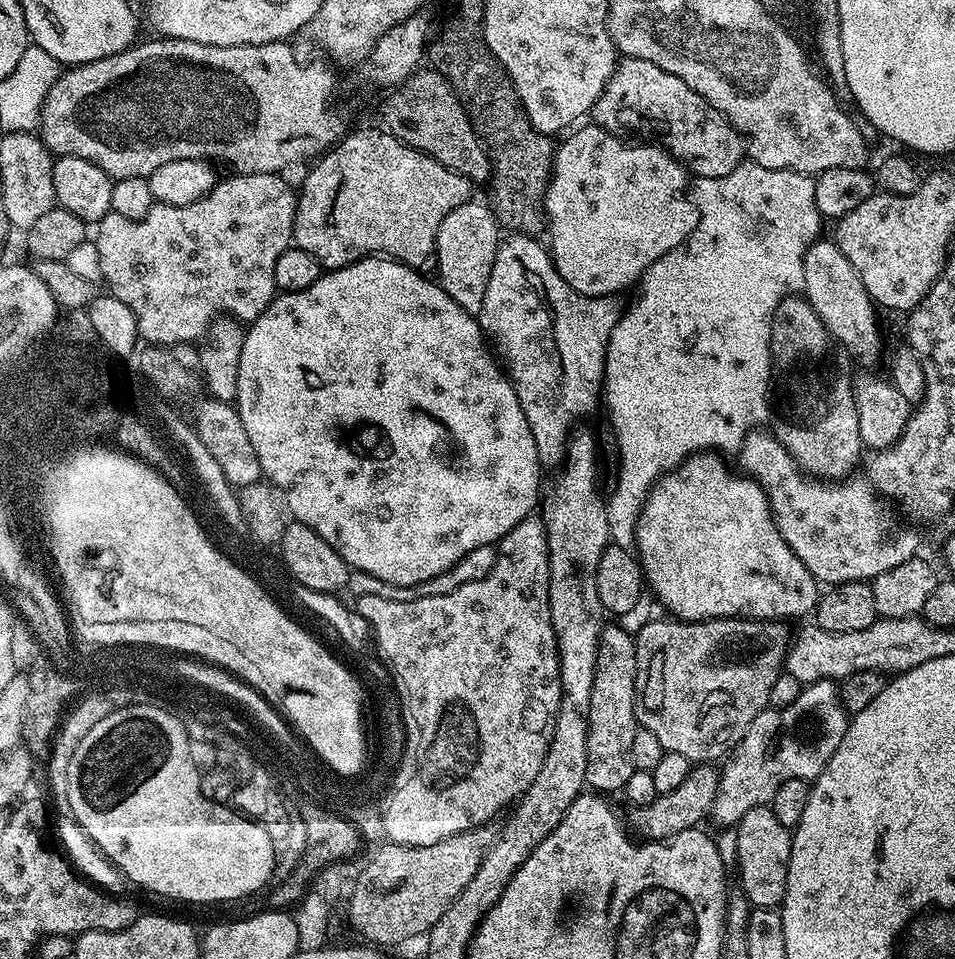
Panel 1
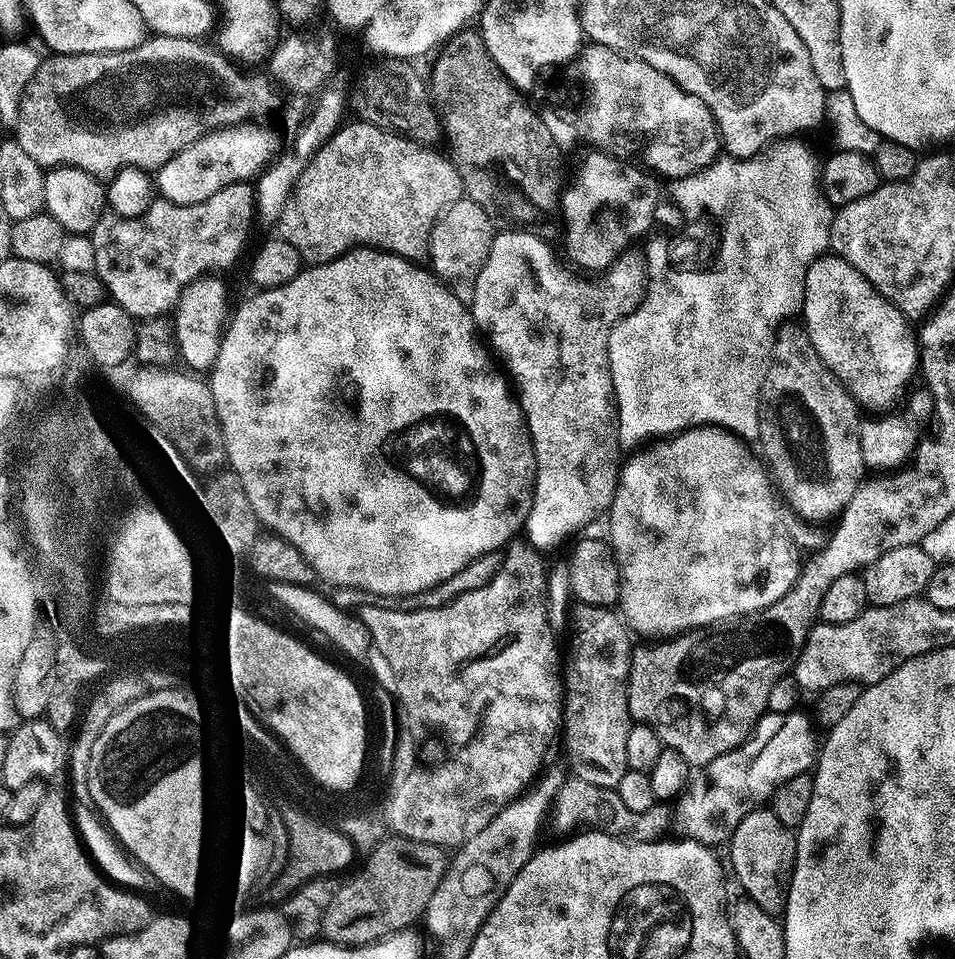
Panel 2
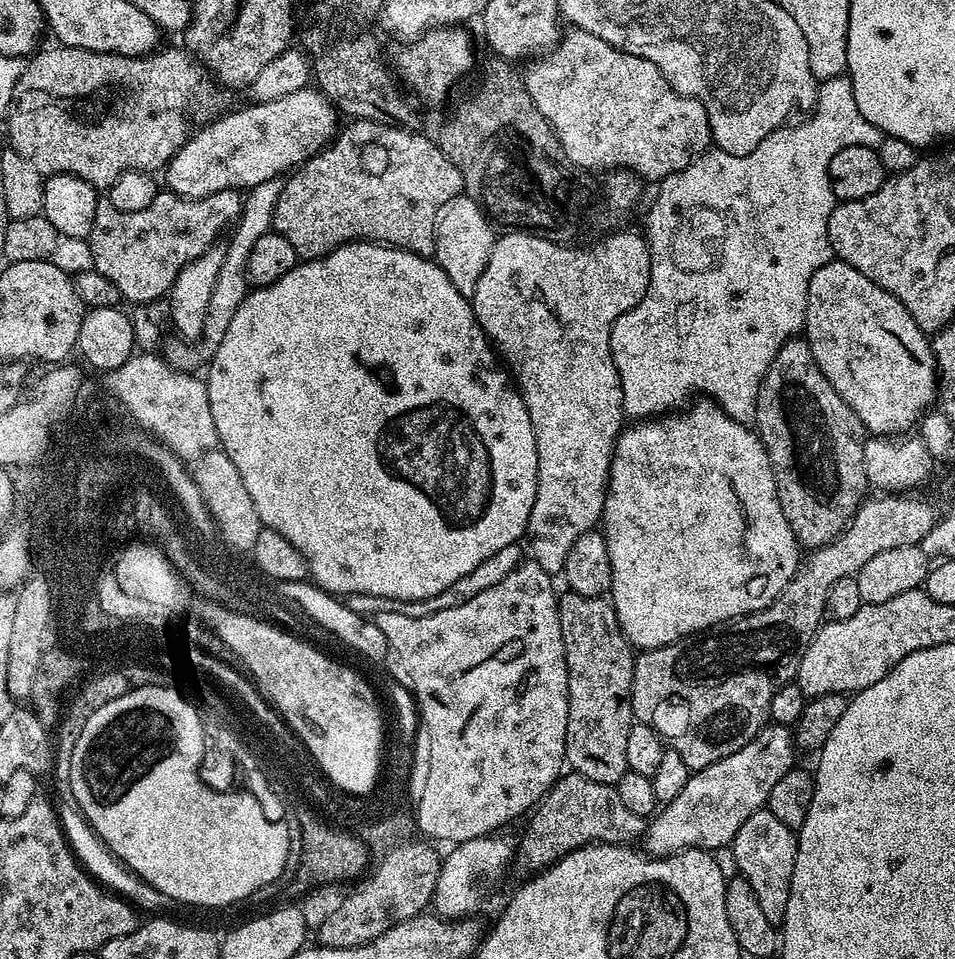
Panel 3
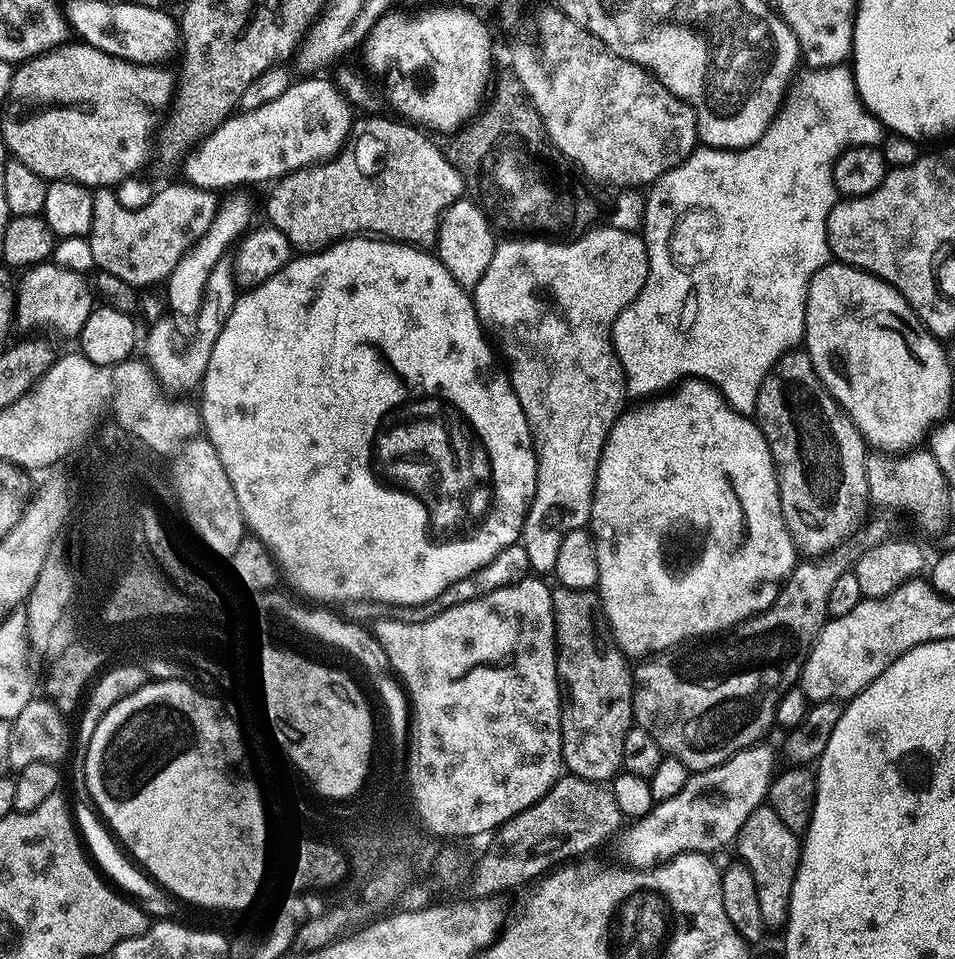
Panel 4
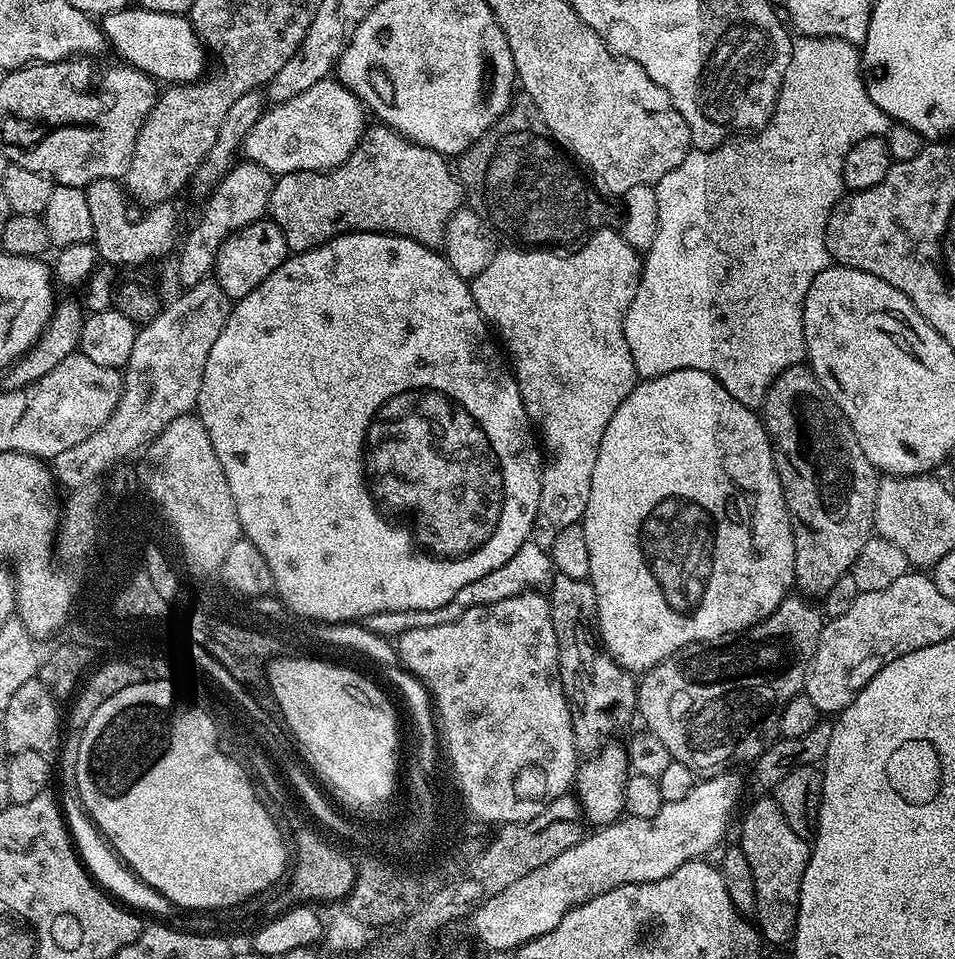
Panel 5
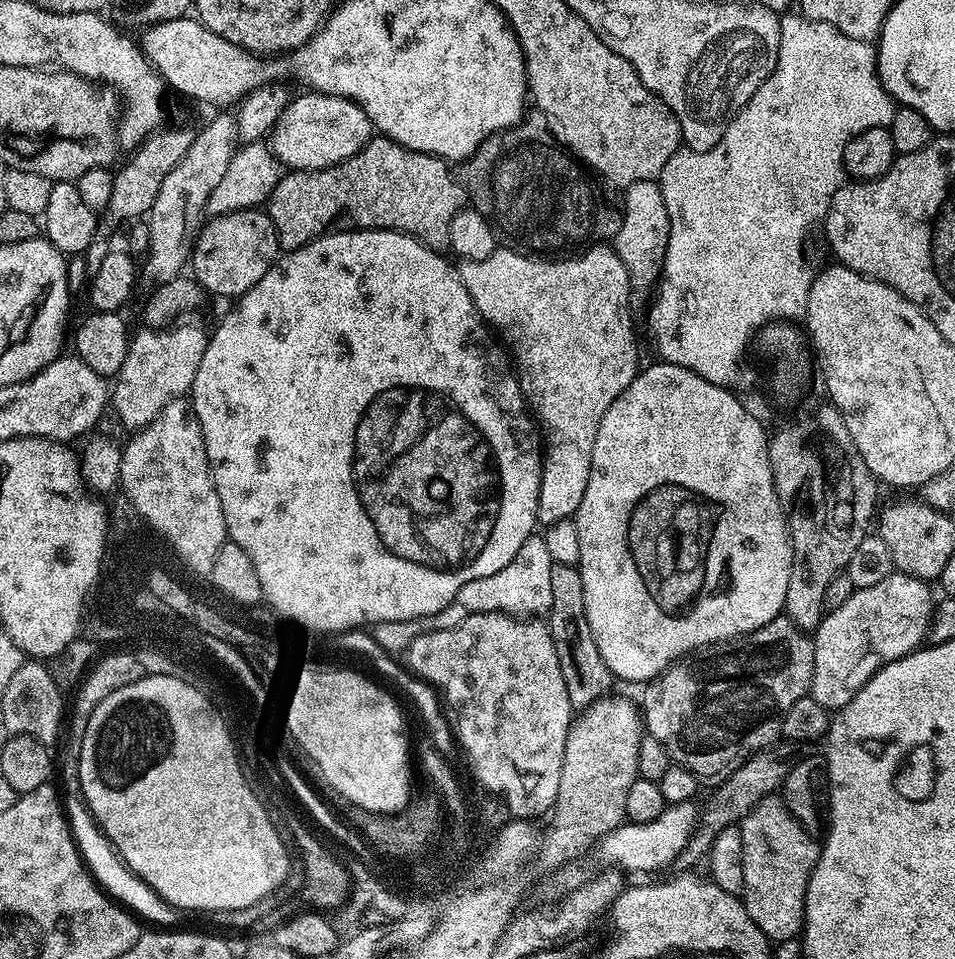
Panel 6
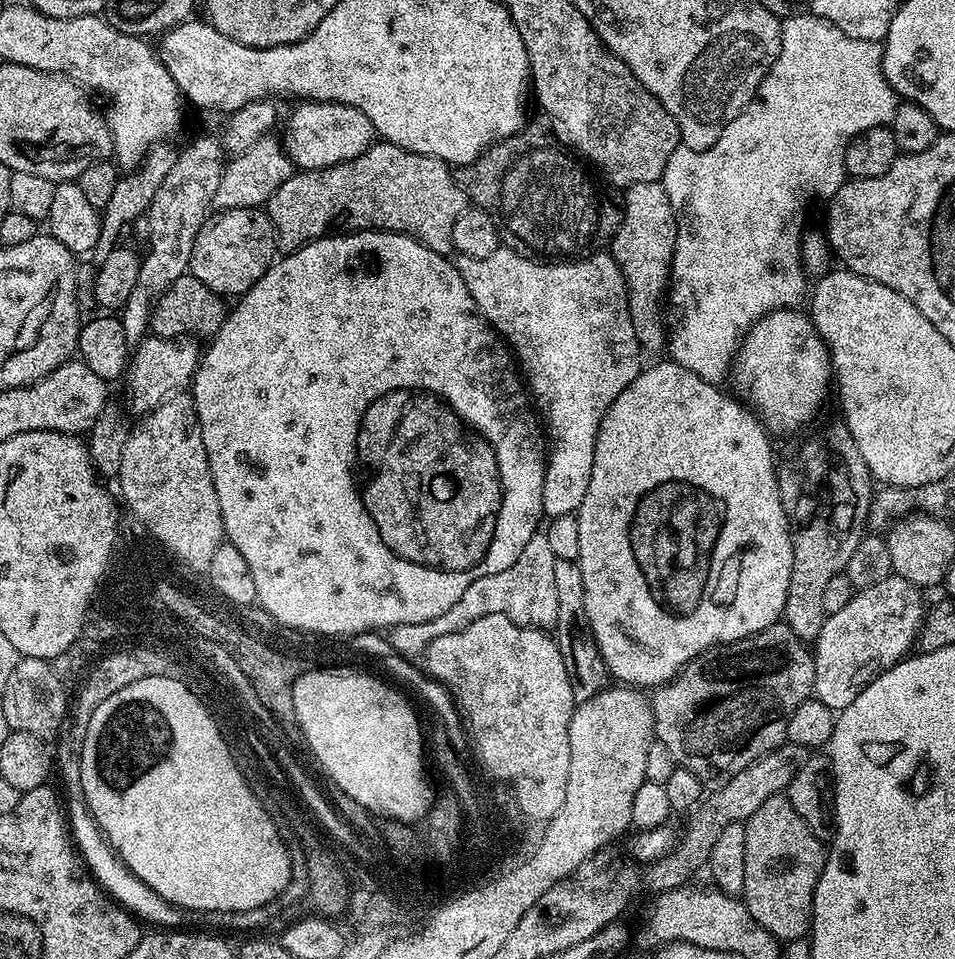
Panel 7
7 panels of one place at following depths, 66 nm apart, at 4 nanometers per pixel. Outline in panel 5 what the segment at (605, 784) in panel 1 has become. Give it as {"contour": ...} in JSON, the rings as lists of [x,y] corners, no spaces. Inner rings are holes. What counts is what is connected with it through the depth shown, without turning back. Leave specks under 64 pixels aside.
{"contour":[[[553,575],[547,598],[554,634],[558,638],[560,681],[572,715],[576,751],[595,754],[637,711],[637,681],[633,673],[616,663],[601,645],[596,627],[596,595],[588,580]]]}

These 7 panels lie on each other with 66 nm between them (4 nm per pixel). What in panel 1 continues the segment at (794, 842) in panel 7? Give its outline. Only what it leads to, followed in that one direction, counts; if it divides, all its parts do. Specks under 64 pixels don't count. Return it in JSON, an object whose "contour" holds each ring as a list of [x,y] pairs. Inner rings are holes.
{"contour":[[[771,807],[750,810],[739,824],[736,832],[736,864],[740,867],[739,887],[743,889],[752,908],[779,909],[784,903],[788,867],[792,853],[792,832],[778,818],[774,818]]]}

